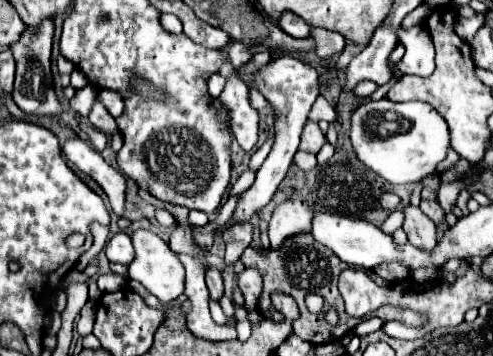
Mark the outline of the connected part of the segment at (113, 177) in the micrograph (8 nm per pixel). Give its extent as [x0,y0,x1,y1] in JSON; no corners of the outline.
[63,138,125,218]

